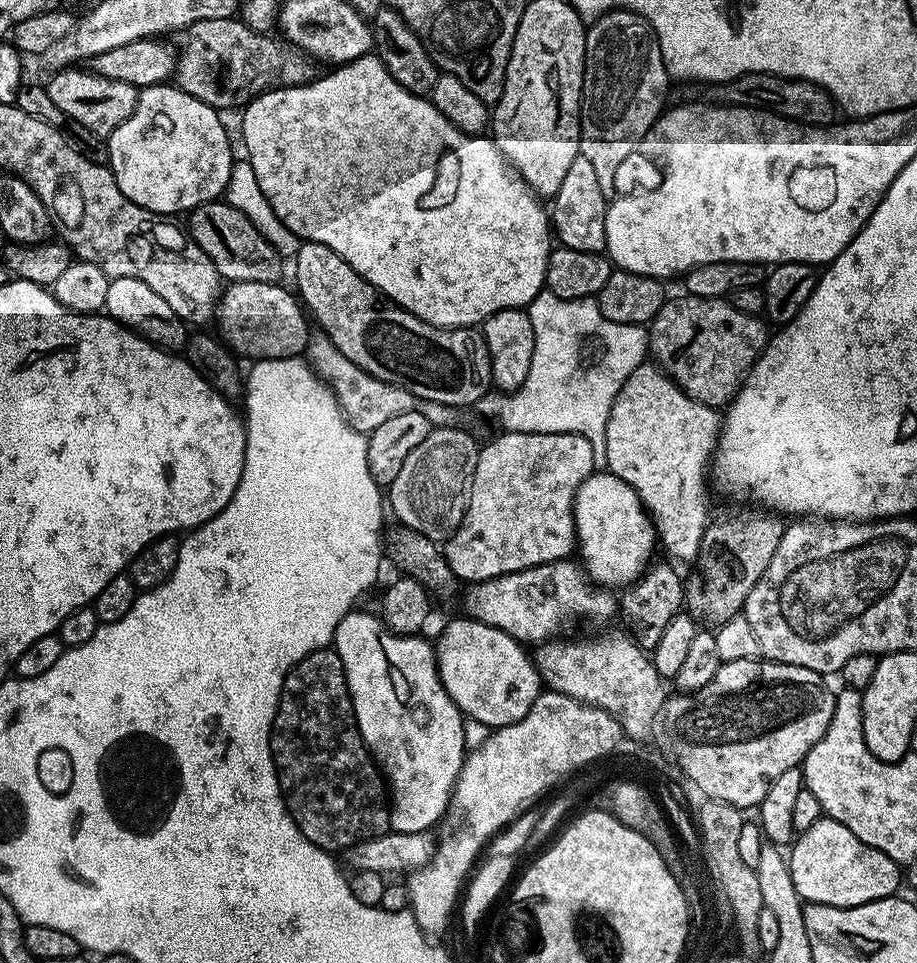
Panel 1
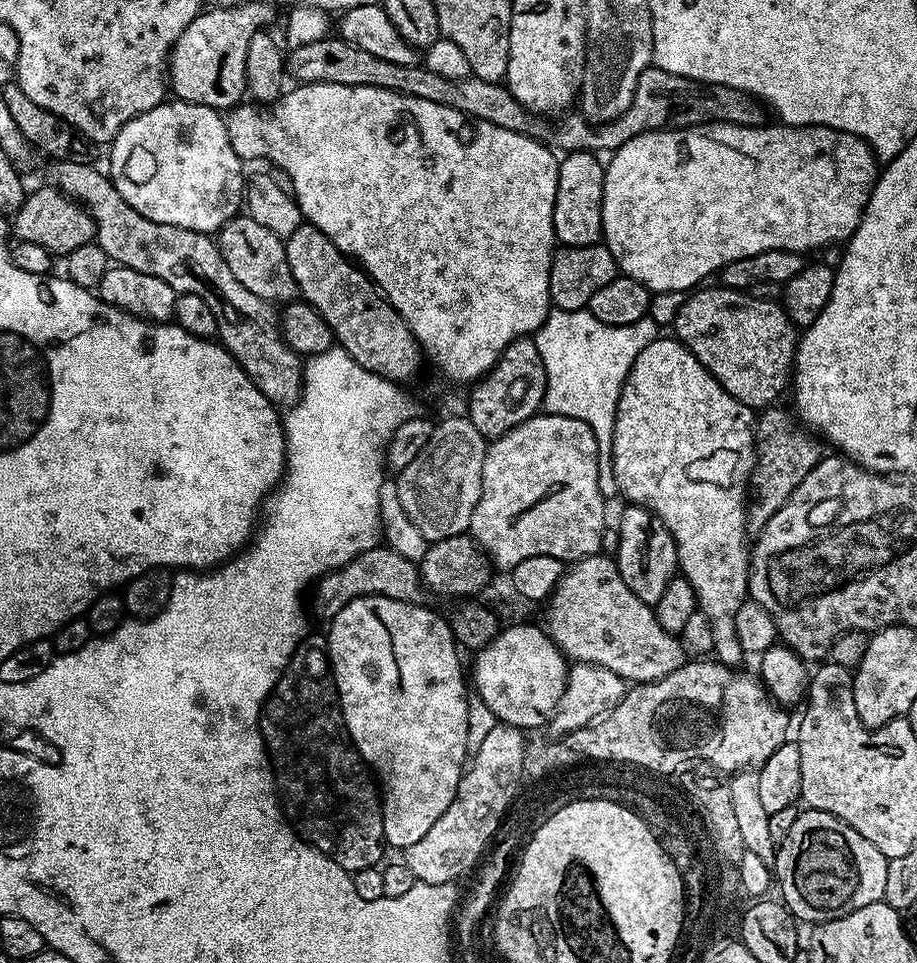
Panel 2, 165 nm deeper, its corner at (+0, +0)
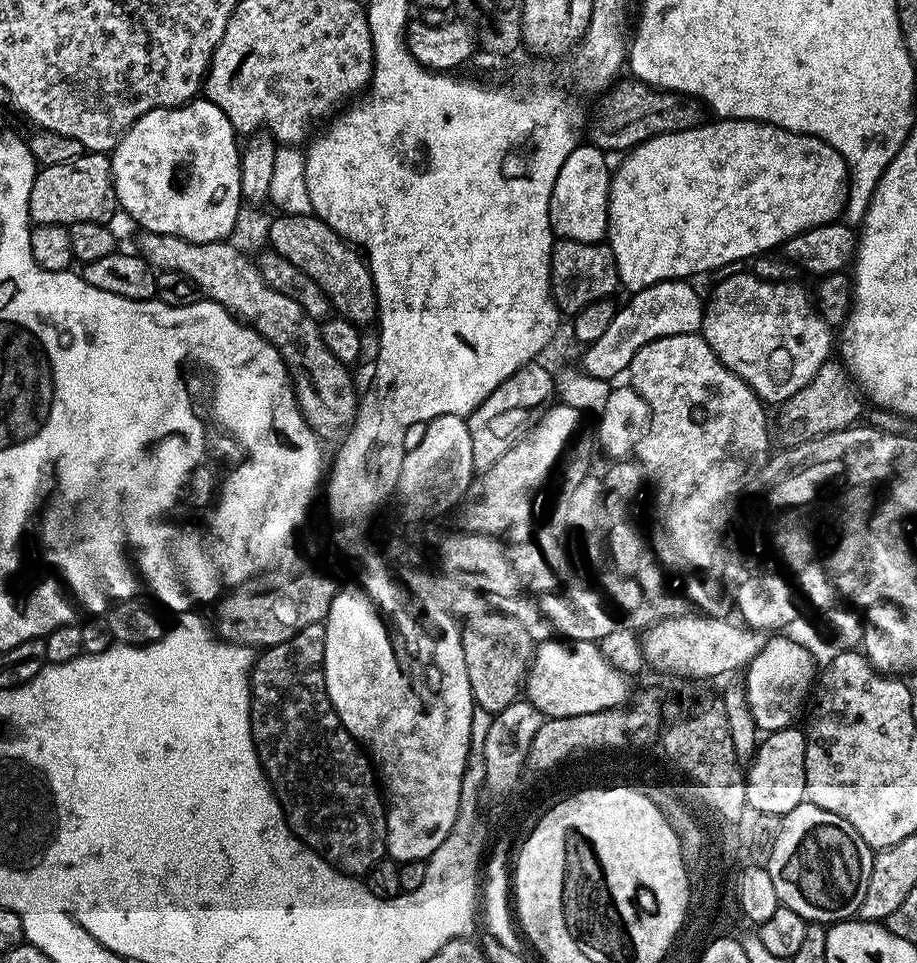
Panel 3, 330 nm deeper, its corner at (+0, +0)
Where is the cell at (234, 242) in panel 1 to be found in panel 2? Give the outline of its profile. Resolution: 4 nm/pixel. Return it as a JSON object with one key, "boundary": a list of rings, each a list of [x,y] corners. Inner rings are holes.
{"boundary":[[[238,214],[220,228],[216,241],[226,259],[226,266],[250,293],[271,304],[286,305],[297,299],[294,274],[290,274],[290,262],[286,262],[284,240],[280,236],[271,233],[247,214]]]}

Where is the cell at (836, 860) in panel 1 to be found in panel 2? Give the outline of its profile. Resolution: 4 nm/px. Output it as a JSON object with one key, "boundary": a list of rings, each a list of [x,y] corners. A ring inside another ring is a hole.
{"boundary":[[[808,808],[807,810],[801,811],[798,822],[794,822],[794,827],[790,830],[790,834],[786,834],[786,838],[779,841],[776,850],[776,862],[774,865],[774,880],[778,885],[778,892],[780,888],[780,893],[778,893],[779,899],[789,910],[791,910],[797,921],[804,922],[804,920],[809,920],[809,925],[815,926],[824,924],[828,920],[842,918],[854,910],[862,910],[862,906],[881,903],[884,898],[884,891],[886,890],[886,866],[888,865],[888,862],[888,859],[886,859],[878,850],[878,846],[866,842],[866,838],[862,838],[862,834],[858,834],[858,830],[854,830],[846,822],[834,818],[834,814],[826,814],[822,810]]]}

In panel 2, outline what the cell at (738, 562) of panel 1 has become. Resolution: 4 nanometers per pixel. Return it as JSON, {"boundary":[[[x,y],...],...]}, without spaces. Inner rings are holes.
{"boundary":[[[802,426],[796,428],[760,428],[756,433],[756,466],[748,480],[746,507],[748,527],[758,534],[782,510],[782,506],[798,490],[802,478],[814,470],[814,466],[825,455],[826,448],[821,437],[809,432]]]}

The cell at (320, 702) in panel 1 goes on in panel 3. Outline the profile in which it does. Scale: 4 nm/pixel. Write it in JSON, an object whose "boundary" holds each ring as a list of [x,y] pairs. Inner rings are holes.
{"boundary":[[[311,624],[306,630],[298,630],[294,638],[263,649],[255,657],[252,675],[248,677],[252,695],[252,737],[272,793],[278,798],[284,821],[292,833],[340,872],[366,874],[386,856],[386,804],[376,793],[378,780],[369,757],[344,729],[330,702],[324,681],[325,654],[326,630],[323,624]]]}

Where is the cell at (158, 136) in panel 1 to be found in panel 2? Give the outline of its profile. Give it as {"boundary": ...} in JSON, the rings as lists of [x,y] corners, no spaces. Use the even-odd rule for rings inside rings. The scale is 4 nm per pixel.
{"boundary":[[[178,99],[160,104],[126,122],[110,151],[112,185],[138,214],[154,222],[216,234],[245,203],[242,161],[230,146],[225,117],[215,108]]]}

